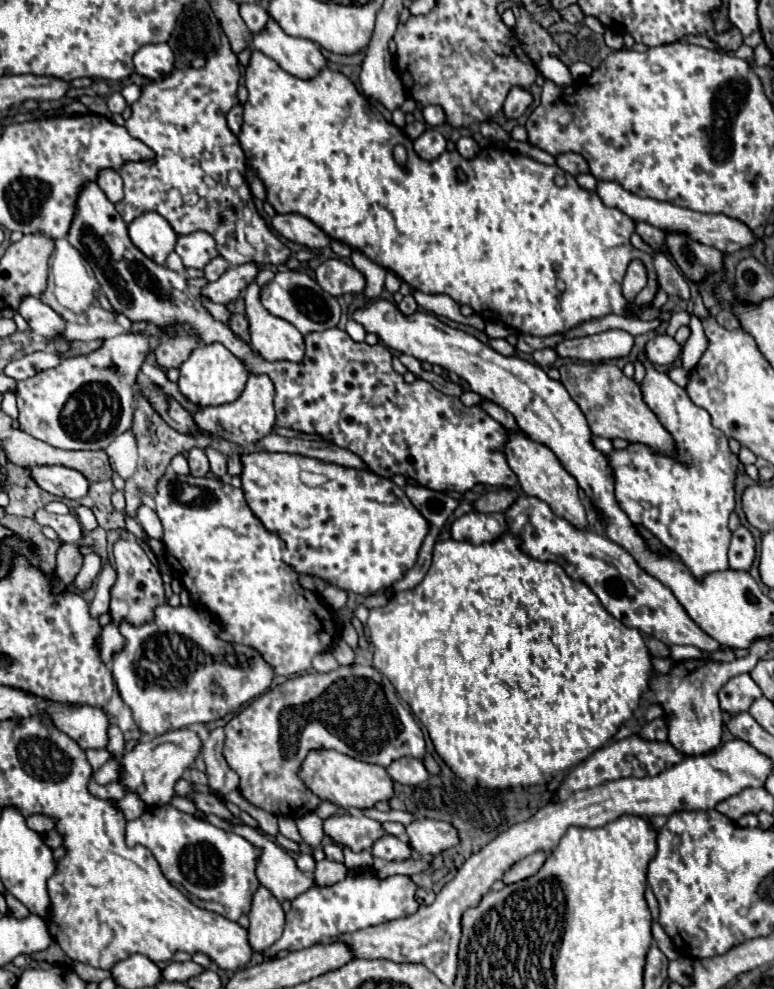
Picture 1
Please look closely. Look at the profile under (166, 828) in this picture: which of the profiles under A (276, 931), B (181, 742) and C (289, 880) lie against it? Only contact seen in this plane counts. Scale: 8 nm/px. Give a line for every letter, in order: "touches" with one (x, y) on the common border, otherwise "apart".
A: touches (252, 899)
B: touches (158, 805)
C: touches (257, 856)

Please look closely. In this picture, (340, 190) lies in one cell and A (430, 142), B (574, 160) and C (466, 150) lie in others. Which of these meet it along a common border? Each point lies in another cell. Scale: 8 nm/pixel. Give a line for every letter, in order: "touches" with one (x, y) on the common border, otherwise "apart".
A: touches (421, 157)
B: touches (565, 170)
C: touches (467, 158)

